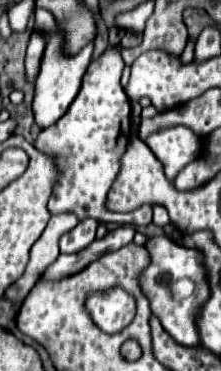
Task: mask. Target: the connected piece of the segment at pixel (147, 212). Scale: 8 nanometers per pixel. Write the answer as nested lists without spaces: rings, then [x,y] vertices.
[[[107,50],[103,56],[93,60],[67,114],[59,120],[59,124],[41,130],[39,138],[35,140],[35,148],[53,156],[59,169],[59,180],[55,182],[49,198],[51,214],[73,212],[79,216],[79,220],[95,218],[105,224],[151,224],[151,206],[141,206],[133,212],[111,212],[105,206],[107,192],[117,178],[119,160],[129,144],[127,140],[131,130],[131,104],[121,86],[121,70],[123,60],[117,50]]]

